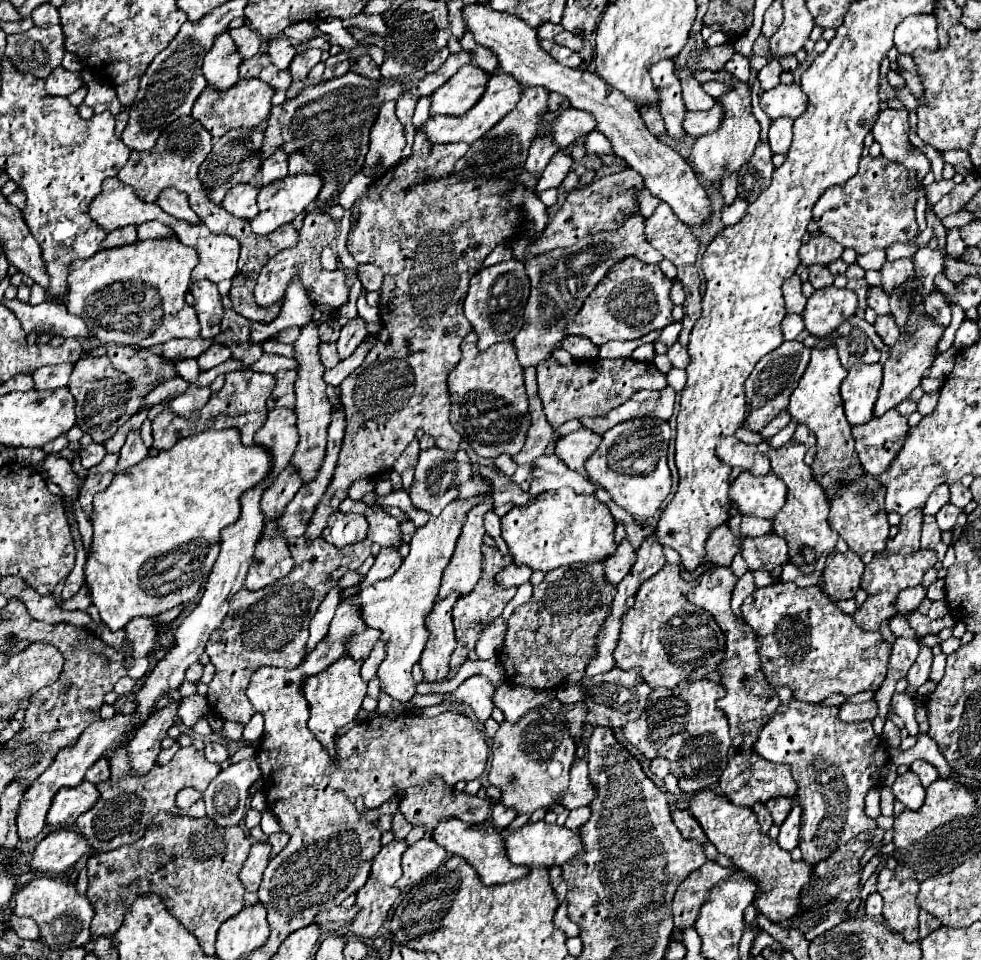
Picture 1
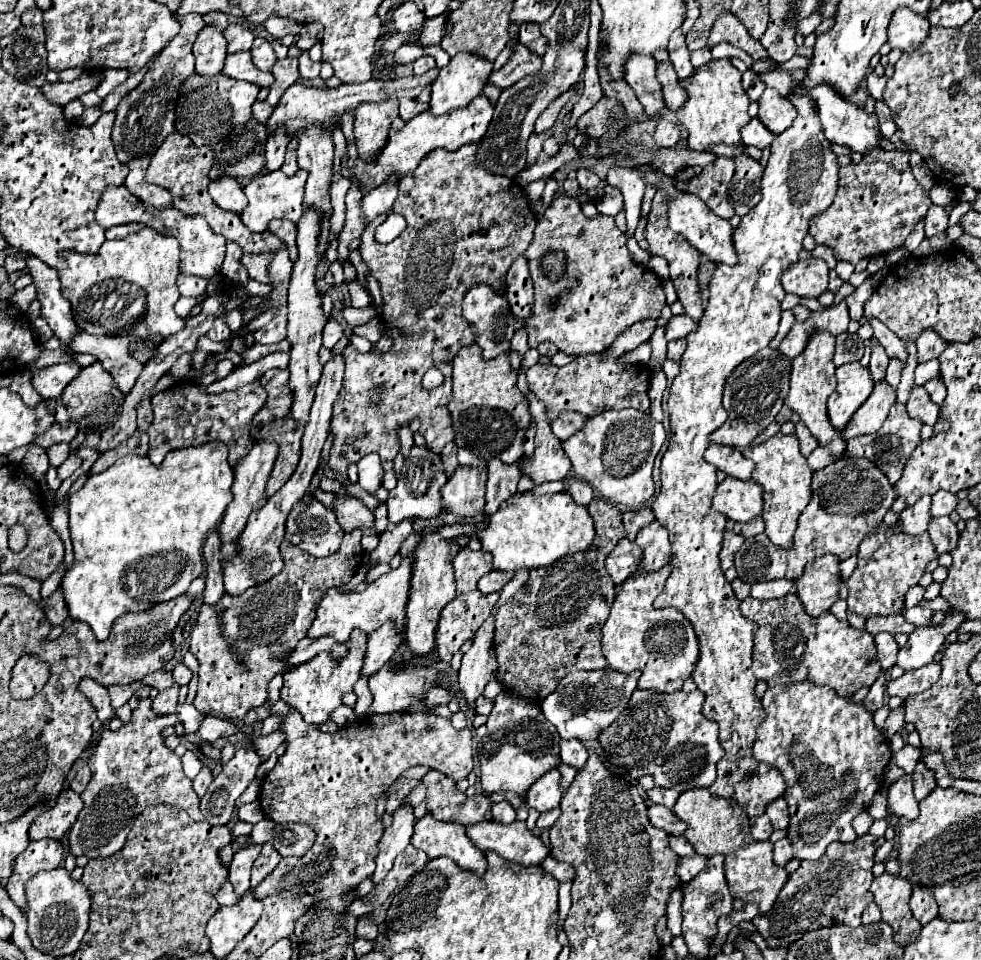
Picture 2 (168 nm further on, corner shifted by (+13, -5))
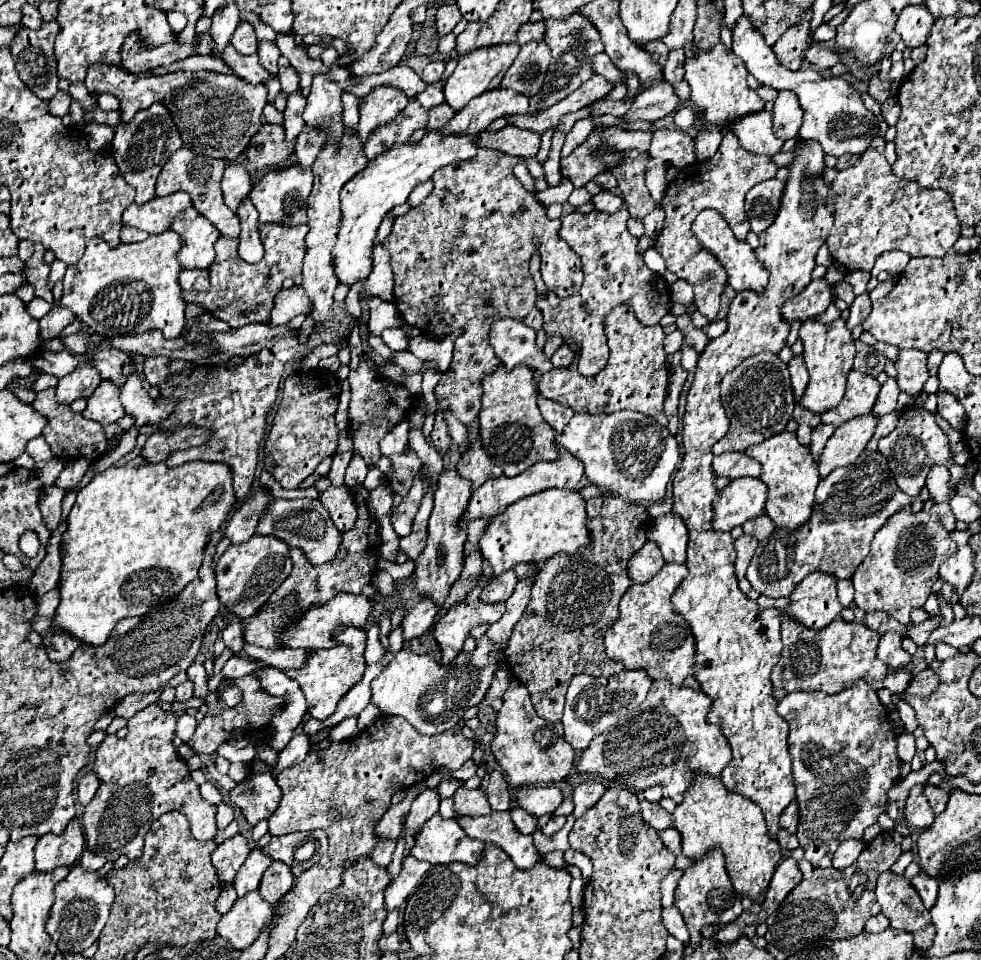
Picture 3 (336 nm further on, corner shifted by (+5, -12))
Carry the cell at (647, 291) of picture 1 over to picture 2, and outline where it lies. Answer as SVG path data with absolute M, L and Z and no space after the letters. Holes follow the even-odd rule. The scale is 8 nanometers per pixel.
M557 196L545 210L535 226L535 236L525 250L525 258L529 260L533 288L537 288L533 312L525 322L529 348L537 348L541 342L553 342L565 354L595 354L609 348L635 322L657 320L667 306L661 280L649 268L631 262L625 234L615 226L613 216L599 214L597 218L587 218L571 196ZM553 252L563 252L569 258L557 282L549 280L541 268L545 254ZM555 298L561 304L551 308Z

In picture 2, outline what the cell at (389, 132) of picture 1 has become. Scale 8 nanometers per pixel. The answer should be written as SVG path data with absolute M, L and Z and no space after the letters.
M381 102L381 104L359 104L355 110L355 146L359 158L373 158L381 146L385 146L385 138L389 136L391 122L399 116L397 102Z

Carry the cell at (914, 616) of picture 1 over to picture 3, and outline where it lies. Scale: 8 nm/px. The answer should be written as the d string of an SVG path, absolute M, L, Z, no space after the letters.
M873 611L873 613L865 613L865 627L877 631L879 635L887 633L887 631L897 631L899 635L905 635L905 625L901 625L895 617L889 617L887 613L881 611Z

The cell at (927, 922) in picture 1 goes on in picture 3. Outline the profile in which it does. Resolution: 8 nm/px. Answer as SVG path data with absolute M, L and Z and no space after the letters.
M919 873L911 879L911 883L917 889L919 897L923 899L925 909L931 909L937 901L937 881L933 881L933 877L925 877L925 873Z

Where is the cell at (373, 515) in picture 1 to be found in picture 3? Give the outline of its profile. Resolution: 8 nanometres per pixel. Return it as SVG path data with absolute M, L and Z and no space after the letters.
M331 485L327 491L321 491L319 501L325 505L325 509L329 511L329 517L333 519L333 525L337 525L341 533L353 529L353 523L357 519L357 507L345 485L341 487Z

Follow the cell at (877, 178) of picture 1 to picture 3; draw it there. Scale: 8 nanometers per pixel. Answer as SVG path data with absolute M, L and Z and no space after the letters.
M875 137L859 161L837 173L831 183L835 225L827 237L831 257L849 271L871 271L875 259L885 251L905 251L911 257L943 257L961 237L949 193L921 189L915 181L893 177L885 159L885 139Z

